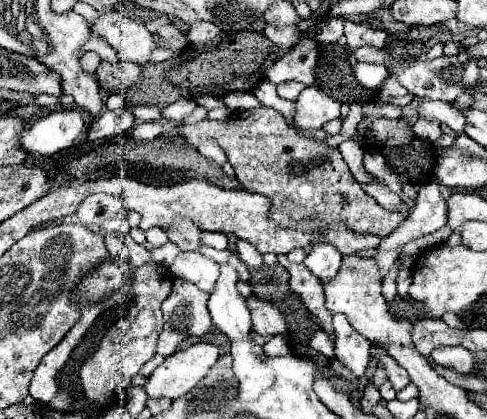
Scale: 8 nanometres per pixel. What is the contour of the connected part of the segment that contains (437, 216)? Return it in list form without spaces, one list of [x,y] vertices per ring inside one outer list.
[[[427,182],[419,188],[417,204],[411,210],[411,216],[389,236],[385,236],[383,242],[379,244],[379,254],[375,256],[375,260],[381,266],[383,274],[389,272],[403,244],[421,238],[425,234],[431,234],[445,224],[447,224],[447,200],[439,194],[437,182]]]

